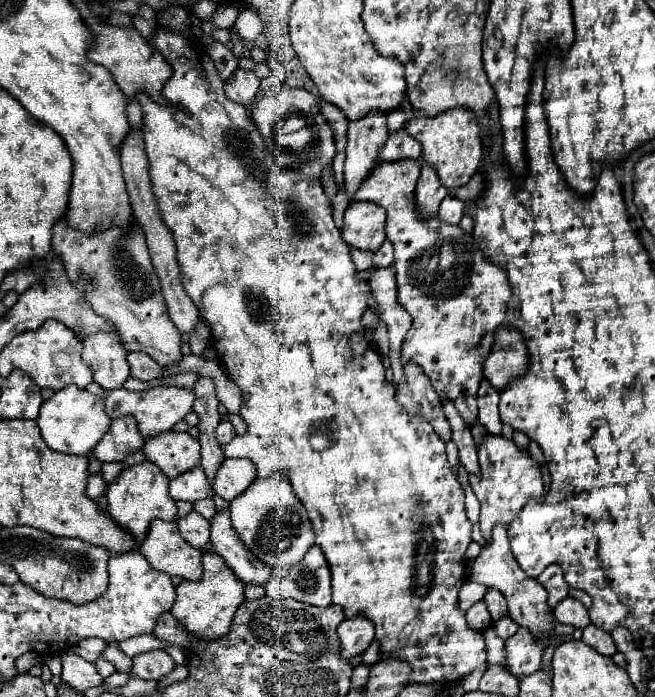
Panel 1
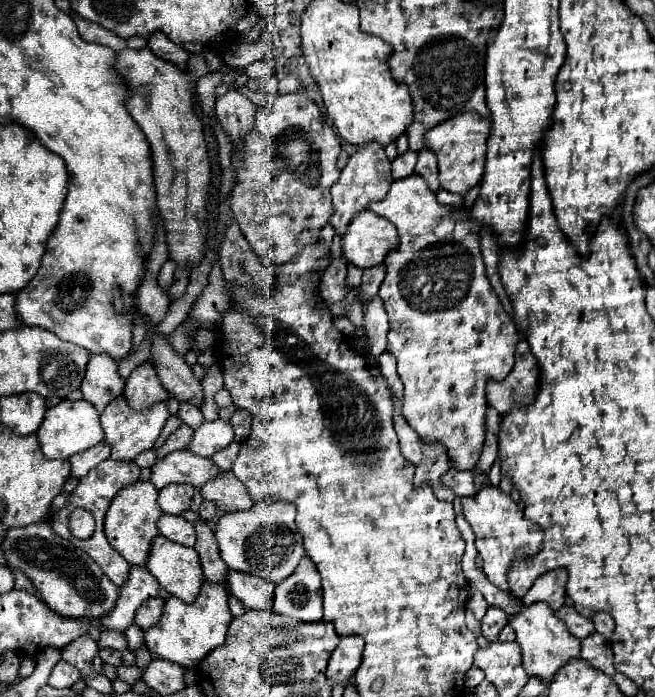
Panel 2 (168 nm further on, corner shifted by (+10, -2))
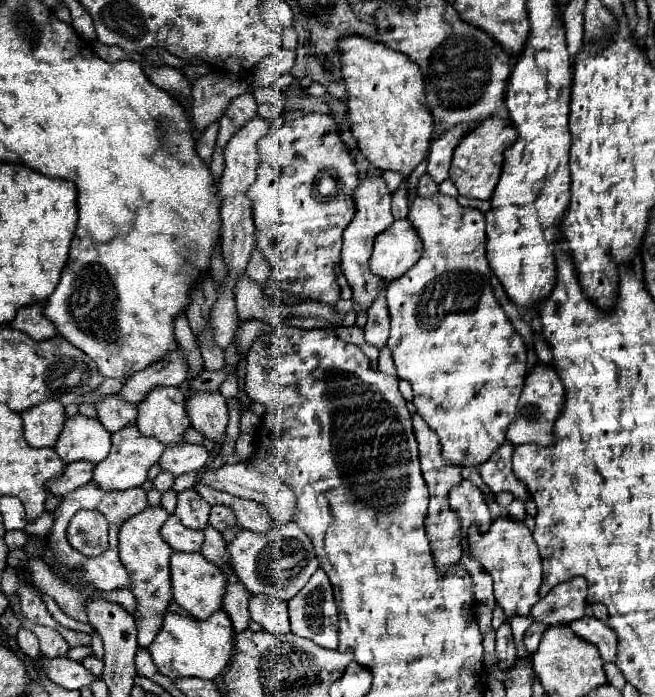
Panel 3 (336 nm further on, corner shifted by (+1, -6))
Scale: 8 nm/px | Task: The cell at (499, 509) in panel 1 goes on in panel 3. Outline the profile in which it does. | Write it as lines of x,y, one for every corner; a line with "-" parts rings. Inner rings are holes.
499,518
491,524
487,534
479,534
473,526
469,528
469,554
491,574
495,582
497,604
505,612
509,622
513,616
529,616
533,604
539,600
539,586
543,582
543,560
539,556
537,544
531,536
531,530
523,522
513,522
509,518

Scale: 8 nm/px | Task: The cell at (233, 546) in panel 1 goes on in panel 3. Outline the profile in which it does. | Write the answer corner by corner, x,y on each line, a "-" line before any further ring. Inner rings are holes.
251,596
249,612
255,622
259,622
271,634
289,634
289,616
287,616
287,602
277,602
275,598
267,596

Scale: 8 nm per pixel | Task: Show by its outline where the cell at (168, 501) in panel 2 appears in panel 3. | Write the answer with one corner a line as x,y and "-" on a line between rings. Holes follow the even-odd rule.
193,488
177,494
177,510
175,510
175,516
187,528
203,530
209,524
209,510
211,510
211,506

